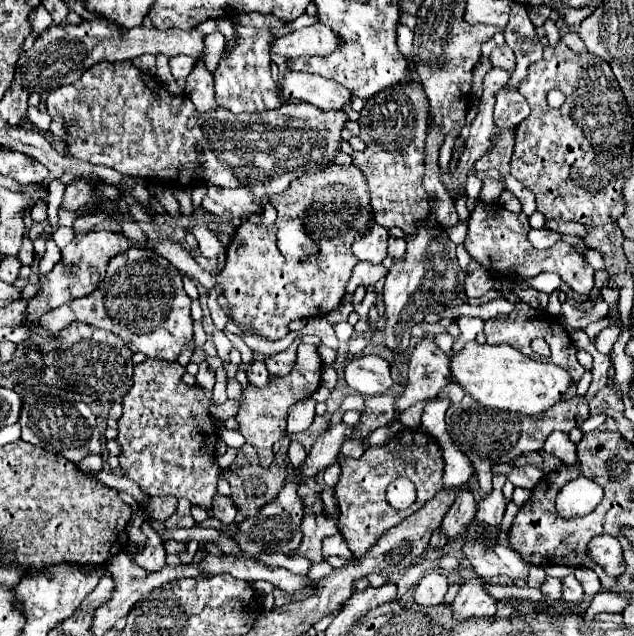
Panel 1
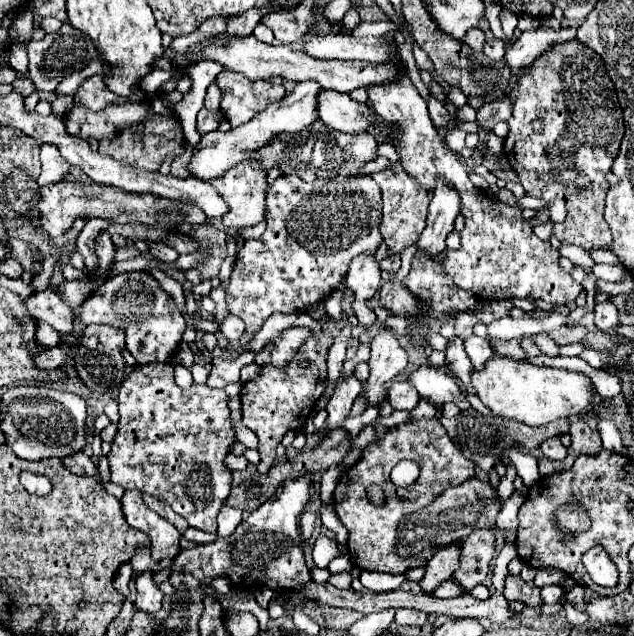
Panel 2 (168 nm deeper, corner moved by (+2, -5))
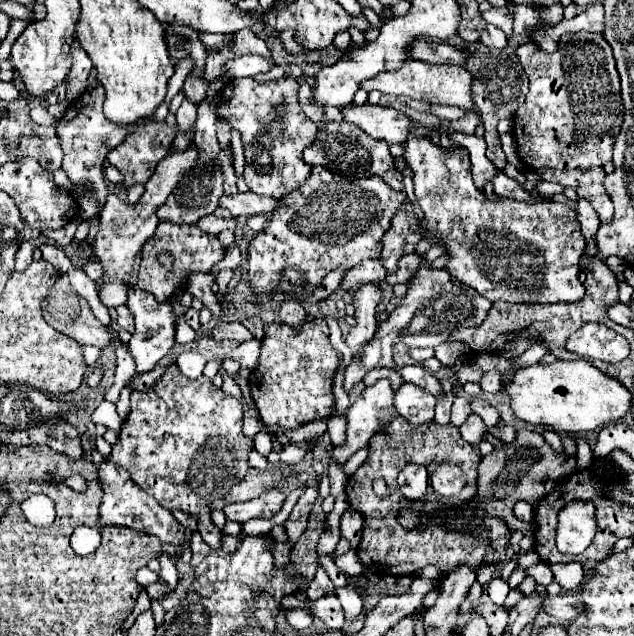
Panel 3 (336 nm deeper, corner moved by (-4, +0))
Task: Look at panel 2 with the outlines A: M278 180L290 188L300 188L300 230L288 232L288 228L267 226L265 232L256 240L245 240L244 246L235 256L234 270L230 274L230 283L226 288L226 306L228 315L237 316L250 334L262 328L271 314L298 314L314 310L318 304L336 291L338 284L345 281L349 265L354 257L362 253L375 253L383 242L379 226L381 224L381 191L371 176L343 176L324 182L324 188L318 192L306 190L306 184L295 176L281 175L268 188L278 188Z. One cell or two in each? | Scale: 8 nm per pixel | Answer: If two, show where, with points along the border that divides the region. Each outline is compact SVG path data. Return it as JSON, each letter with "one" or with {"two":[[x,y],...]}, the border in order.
{"A":"one"}

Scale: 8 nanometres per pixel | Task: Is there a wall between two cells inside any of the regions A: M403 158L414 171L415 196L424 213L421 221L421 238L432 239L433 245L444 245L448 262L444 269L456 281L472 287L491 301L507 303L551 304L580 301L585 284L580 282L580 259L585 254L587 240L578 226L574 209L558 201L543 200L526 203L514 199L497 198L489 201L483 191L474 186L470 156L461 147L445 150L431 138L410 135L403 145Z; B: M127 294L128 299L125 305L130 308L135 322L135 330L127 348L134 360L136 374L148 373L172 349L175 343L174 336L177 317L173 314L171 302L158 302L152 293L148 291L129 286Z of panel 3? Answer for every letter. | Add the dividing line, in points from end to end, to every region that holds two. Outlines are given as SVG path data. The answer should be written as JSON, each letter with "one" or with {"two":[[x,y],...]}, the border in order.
{"A":"one","B":"one"}

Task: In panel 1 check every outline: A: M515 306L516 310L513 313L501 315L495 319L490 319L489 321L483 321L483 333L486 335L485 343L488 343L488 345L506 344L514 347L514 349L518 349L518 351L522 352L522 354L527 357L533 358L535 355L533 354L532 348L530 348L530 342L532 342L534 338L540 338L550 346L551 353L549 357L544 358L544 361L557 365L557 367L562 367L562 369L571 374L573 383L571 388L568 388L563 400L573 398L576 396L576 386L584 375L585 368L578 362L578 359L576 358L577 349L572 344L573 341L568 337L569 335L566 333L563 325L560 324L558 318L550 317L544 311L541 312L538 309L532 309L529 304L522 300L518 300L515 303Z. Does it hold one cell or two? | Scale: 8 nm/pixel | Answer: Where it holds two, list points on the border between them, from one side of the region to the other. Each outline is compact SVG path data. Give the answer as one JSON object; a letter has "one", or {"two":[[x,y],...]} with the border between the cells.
{"A":"one"}

